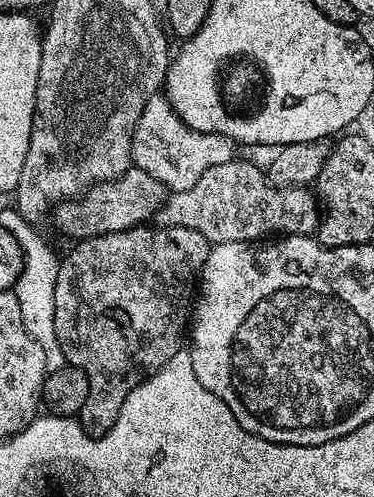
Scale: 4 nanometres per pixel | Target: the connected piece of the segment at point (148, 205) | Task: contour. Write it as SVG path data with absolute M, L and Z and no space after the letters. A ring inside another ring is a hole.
M132 166L124 175L116 177L115 180L105 180L102 184L95 184L94 187L86 189L81 196L67 199L57 205L58 228L64 235L71 236L71 241L74 242L87 240L100 234L116 234L120 230L137 228L157 217L167 195L168 189L156 178L152 178L152 174L144 174L144 170Z

